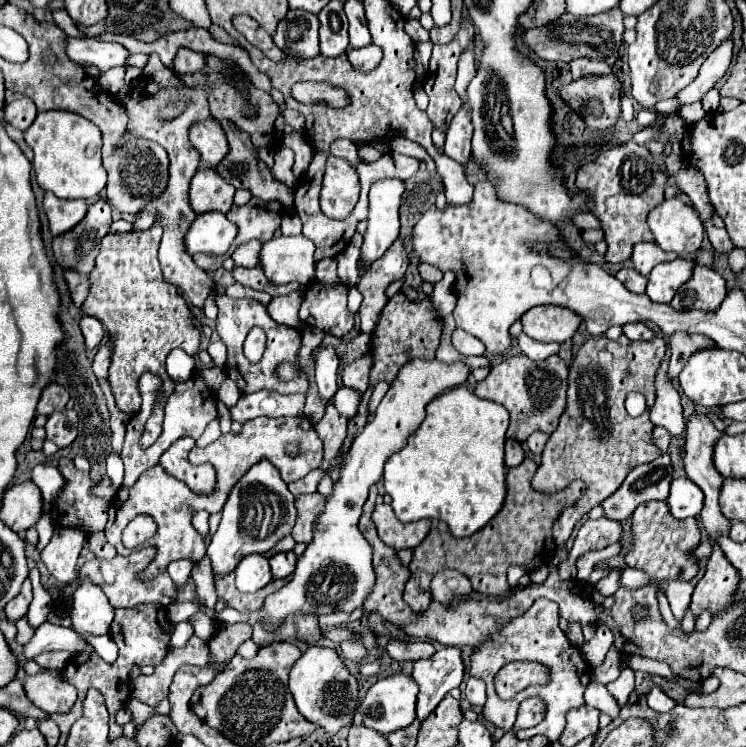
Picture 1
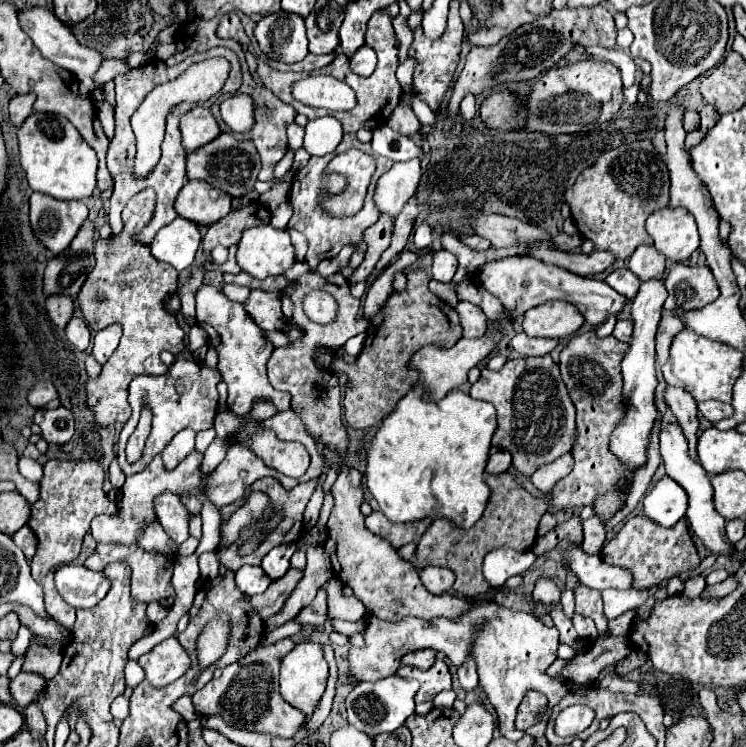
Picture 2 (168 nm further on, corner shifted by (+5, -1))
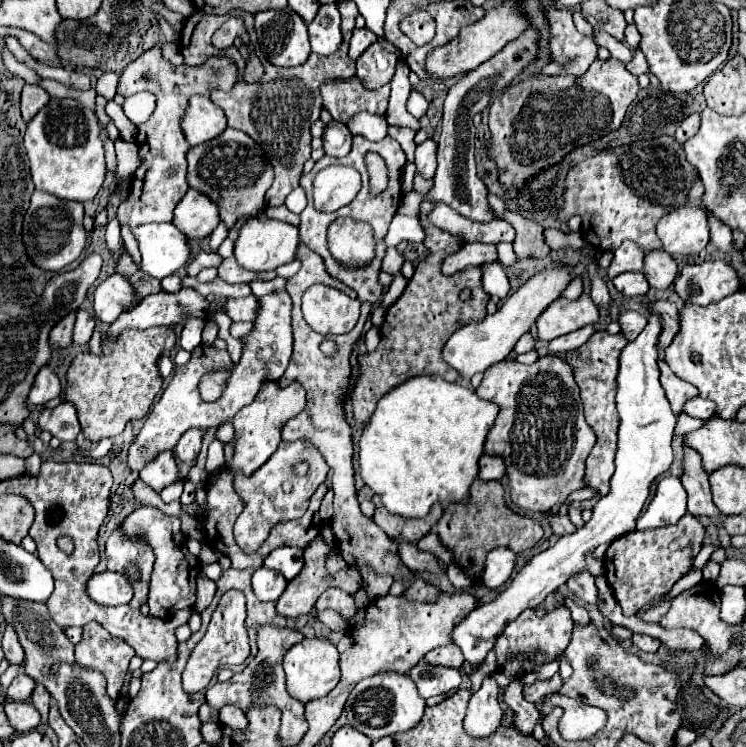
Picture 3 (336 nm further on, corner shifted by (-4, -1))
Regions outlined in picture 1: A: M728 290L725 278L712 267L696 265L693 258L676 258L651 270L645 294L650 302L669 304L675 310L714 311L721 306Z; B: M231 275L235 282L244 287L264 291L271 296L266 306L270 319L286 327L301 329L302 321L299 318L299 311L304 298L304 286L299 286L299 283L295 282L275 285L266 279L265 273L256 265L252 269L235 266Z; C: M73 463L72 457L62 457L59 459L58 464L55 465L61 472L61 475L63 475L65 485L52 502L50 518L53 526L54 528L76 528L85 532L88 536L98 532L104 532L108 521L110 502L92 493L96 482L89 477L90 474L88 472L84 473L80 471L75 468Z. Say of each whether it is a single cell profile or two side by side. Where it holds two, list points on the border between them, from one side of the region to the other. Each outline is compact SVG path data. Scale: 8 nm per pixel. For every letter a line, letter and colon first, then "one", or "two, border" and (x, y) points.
A: two, border (696, 265), (687, 280), (667, 303)
B: two, border (300, 286), (289, 294), (273, 295), (271, 297)
C: one

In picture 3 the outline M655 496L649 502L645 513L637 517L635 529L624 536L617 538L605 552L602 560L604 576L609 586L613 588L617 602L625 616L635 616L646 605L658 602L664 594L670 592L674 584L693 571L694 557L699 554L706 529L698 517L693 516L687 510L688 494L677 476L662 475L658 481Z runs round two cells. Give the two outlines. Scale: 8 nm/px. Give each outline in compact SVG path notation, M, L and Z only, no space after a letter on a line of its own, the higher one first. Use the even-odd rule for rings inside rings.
M664 474L658 482L655 496L649 502L645 513L637 517L637 530L677 524L688 511L688 494L680 478Z
M686 512L677 524L646 530L633 530L617 538L602 560L604 576L613 588L625 616L635 616L646 605L658 602L674 584L693 571L694 557L699 554L706 529L698 517Z

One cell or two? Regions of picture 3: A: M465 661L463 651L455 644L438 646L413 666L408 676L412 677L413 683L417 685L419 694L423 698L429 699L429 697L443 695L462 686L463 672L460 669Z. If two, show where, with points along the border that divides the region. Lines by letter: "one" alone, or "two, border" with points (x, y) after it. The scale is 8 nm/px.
A: two, border (422, 660), (441, 665), (459, 669)

